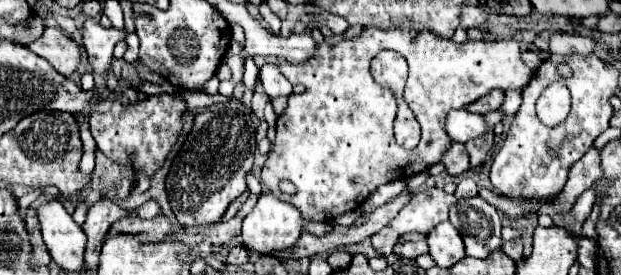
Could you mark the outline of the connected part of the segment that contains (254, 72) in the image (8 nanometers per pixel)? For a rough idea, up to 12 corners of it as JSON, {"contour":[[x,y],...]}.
{"contour":[[247,57],[242,82],[248,89],[254,89],[259,69],[252,57]]}

